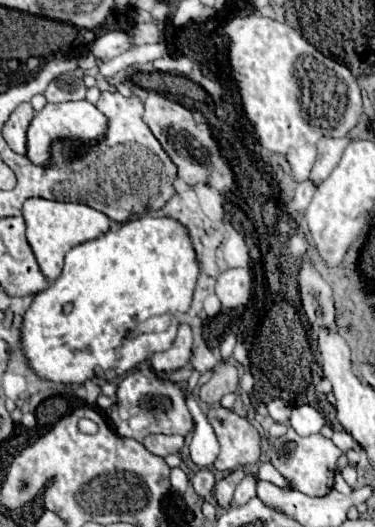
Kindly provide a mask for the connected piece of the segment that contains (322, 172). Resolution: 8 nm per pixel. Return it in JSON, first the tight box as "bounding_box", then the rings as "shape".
{"bounding_box":[311,136,351,184],"shape":[[[345,136],[345,138],[321,138],[321,142],[317,142],[319,154],[317,154],[317,162],[311,170],[311,180],[315,184],[323,182],[329,176],[329,172],[337,166],[337,162],[339,162],[339,158],[349,142],[351,142],[349,136]]]}

